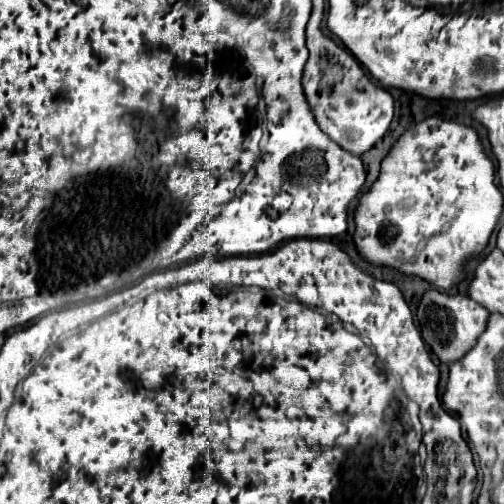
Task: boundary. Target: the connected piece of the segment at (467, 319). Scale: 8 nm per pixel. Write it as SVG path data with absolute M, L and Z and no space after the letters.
M434 290L424 294L418 308L422 338L444 364L460 360L476 344L476 340L488 326L488 316L490 316L488 310L484 310L480 304L476 304L468 296L460 296L460 294L450 296L450 294L434 292Z

